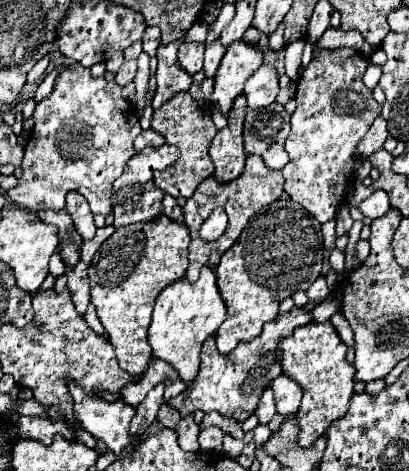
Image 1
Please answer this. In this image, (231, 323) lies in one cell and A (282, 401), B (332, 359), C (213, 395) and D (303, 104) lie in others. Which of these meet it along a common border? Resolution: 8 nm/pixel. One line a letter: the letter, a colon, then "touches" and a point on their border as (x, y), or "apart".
A: apart
B: apart
C: touches (251, 340)
D: touches (306, 210)

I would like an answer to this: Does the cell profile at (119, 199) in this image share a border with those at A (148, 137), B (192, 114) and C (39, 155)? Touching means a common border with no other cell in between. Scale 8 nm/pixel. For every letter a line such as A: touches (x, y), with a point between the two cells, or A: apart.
A: touches (151, 147)
B: touches (156, 185)
C: touches (117, 178)

